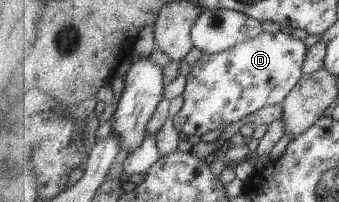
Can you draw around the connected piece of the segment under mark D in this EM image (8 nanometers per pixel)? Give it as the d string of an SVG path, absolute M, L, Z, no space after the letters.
M261 32L260 36L235 44L225 51L216 54L203 53L187 75L188 84L182 95L182 108L172 119L177 129L184 137L196 135L199 138L209 131L222 131L265 106L281 105L306 72L305 58L309 48L306 43L295 39L291 34Z

